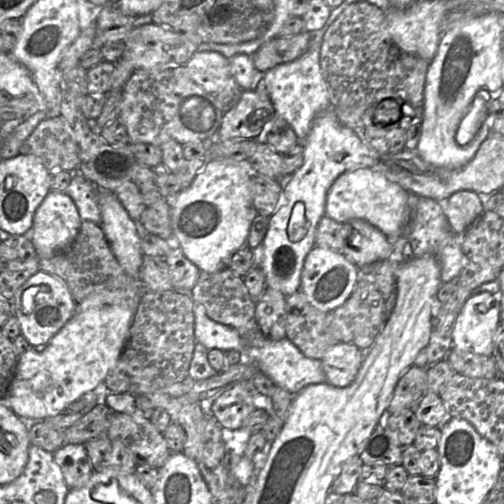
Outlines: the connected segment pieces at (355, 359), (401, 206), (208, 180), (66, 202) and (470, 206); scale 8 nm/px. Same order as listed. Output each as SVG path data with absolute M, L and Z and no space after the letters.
M338 342L321 358L327 383L335 387L350 385L363 362L365 351L347 342Z
M357 168L342 173L333 182L327 193L325 214L342 224L355 218L366 220L393 240L406 225L408 196L406 189L389 180L383 173L370 168Z
M208 159L191 184L177 193L171 202L172 236L185 257L200 271L218 272L227 268L233 252L247 243L251 222L257 211L252 206L248 161Z
M51 189L37 207L33 225L24 236L32 241L40 258L51 258L71 246L78 234L81 221L72 198L65 192Z
M470 190L457 191L446 201L438 202L451 229L457 235L463 235L484 212L484 197Z

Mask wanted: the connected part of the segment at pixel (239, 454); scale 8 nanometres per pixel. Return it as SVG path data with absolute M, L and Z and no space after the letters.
M242 427L237 430L222 429L222 438L225 443L226 486L233 491L244 487L234 477L233 468L244 456L251 435Z

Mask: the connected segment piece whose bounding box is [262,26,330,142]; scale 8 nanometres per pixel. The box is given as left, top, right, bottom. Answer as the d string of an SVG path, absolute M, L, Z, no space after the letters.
M329 26L312 31L308 50L294 61L279 64L263 77L276 116L285 119L294 129L300 142L308 136L315 118L330 109L329 91L321 70L320 53L323 37Z

